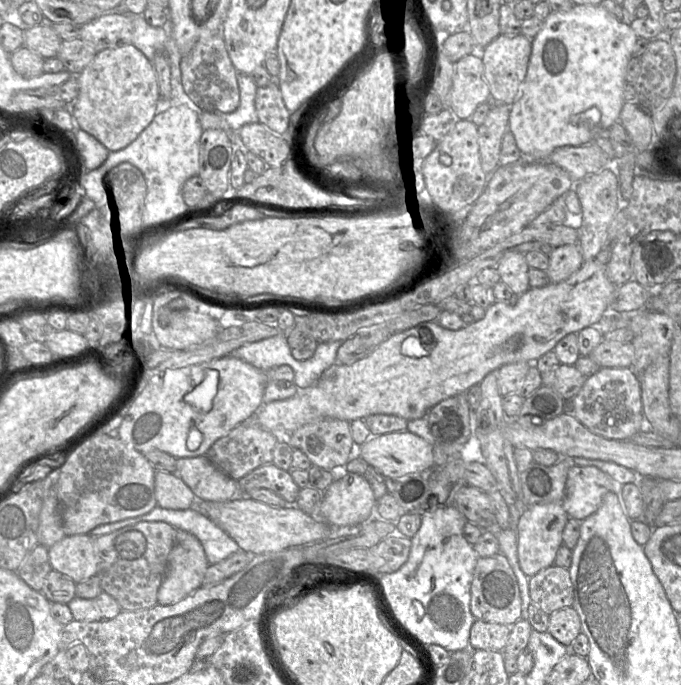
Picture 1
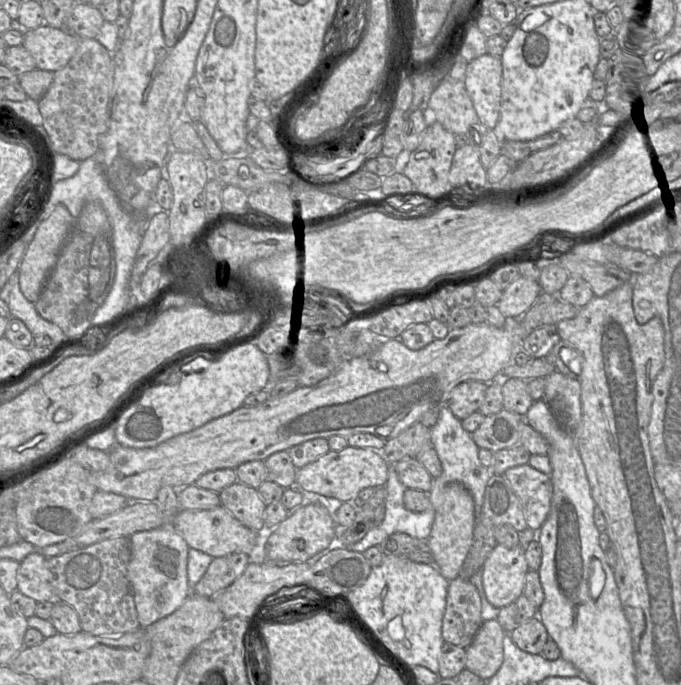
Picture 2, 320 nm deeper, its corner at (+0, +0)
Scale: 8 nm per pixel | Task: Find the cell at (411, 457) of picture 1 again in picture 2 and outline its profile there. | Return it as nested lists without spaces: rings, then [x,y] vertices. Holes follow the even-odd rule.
[[[348,446],[341,451],[330,450],[314,462],[297,469],[295,486],[300,491],[314,492],[345,503],[362,489],[384,487],[388,479],[389,467],[390,465],[383,458],[381,451]]]

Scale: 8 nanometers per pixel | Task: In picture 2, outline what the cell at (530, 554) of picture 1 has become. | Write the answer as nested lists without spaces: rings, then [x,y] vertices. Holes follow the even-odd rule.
[[[497,544],[482,567],[482,587],[486,600],[496,608],[502,608],[523,594],[529,571],[525,558],[526,547],[508,548]]]

